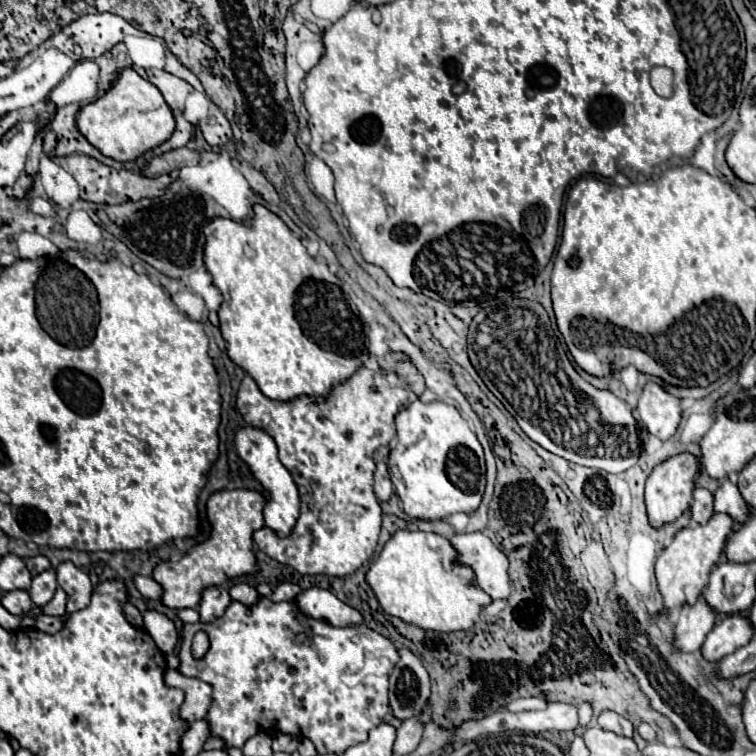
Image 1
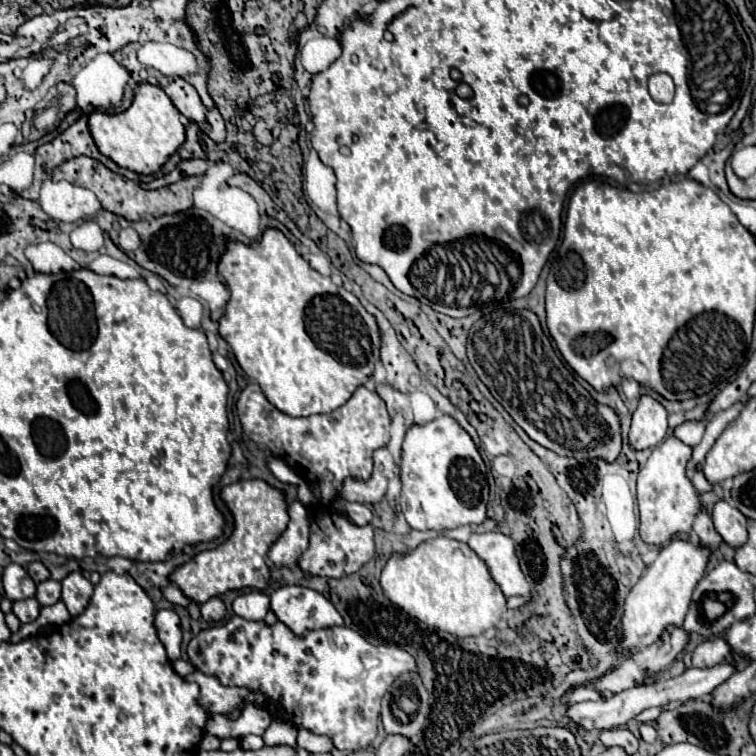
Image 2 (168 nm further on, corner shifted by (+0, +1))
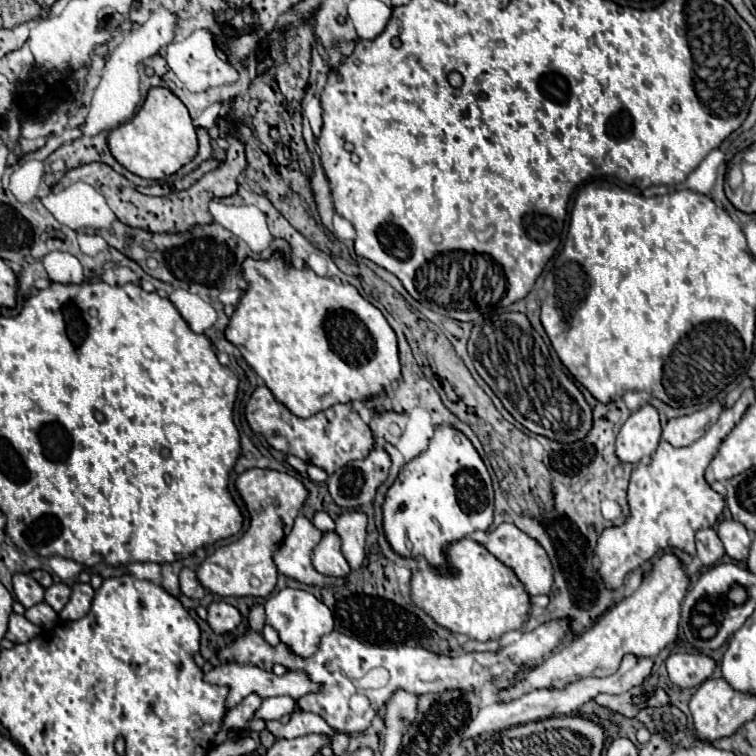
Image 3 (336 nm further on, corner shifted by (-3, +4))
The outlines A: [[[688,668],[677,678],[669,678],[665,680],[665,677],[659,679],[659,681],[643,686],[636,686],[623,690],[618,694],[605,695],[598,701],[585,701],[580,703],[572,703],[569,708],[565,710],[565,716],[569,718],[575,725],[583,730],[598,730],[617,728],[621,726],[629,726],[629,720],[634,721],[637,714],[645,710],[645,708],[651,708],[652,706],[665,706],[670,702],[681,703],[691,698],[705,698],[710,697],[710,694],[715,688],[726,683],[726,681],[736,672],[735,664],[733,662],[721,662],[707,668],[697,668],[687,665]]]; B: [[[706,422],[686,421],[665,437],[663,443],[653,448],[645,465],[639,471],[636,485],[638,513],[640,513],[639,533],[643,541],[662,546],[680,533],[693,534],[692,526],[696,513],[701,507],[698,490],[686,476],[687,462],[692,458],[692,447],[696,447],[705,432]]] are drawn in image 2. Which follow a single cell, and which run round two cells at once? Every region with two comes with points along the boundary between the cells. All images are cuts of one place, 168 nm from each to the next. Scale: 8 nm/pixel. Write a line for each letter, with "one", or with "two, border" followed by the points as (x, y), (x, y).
A: one
B: two, border (671, 433), (681, 439), (691, 447)

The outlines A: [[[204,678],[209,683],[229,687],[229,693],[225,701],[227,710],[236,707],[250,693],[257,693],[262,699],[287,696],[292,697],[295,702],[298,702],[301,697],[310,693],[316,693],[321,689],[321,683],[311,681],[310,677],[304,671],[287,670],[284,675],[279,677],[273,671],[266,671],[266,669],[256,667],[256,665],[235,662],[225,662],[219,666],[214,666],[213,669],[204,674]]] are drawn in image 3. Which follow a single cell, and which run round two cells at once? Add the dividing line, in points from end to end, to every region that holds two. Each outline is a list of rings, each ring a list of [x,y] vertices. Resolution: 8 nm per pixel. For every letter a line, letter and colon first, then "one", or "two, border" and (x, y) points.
A: one

